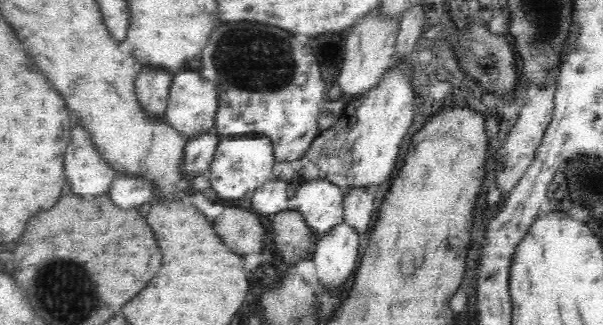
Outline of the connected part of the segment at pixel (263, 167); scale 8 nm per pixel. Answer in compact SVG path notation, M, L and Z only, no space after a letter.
M218 137L209 172L211 195L221 200L241 200L250 197L256 188L275 180L272 173L274 162L274 150L269 138Z

